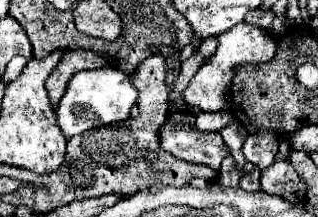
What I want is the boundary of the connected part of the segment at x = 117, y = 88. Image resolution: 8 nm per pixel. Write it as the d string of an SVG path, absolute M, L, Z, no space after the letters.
M104 66L98 70L86 70L72 76L66 86L64 96L58 102L58 124L66 138L82 134L96 126L106 126L114 122L122 122L130 116L130 108L136 104L138 92L130 84L128 76L118 68Z

